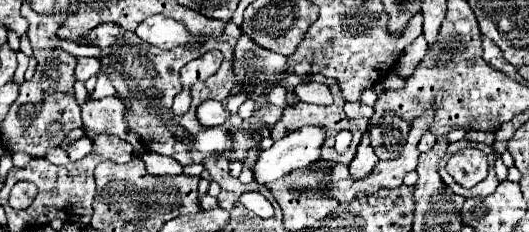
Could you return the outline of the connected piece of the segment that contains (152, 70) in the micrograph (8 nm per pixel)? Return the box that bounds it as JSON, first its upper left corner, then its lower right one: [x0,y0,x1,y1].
[83,23,235,165]

